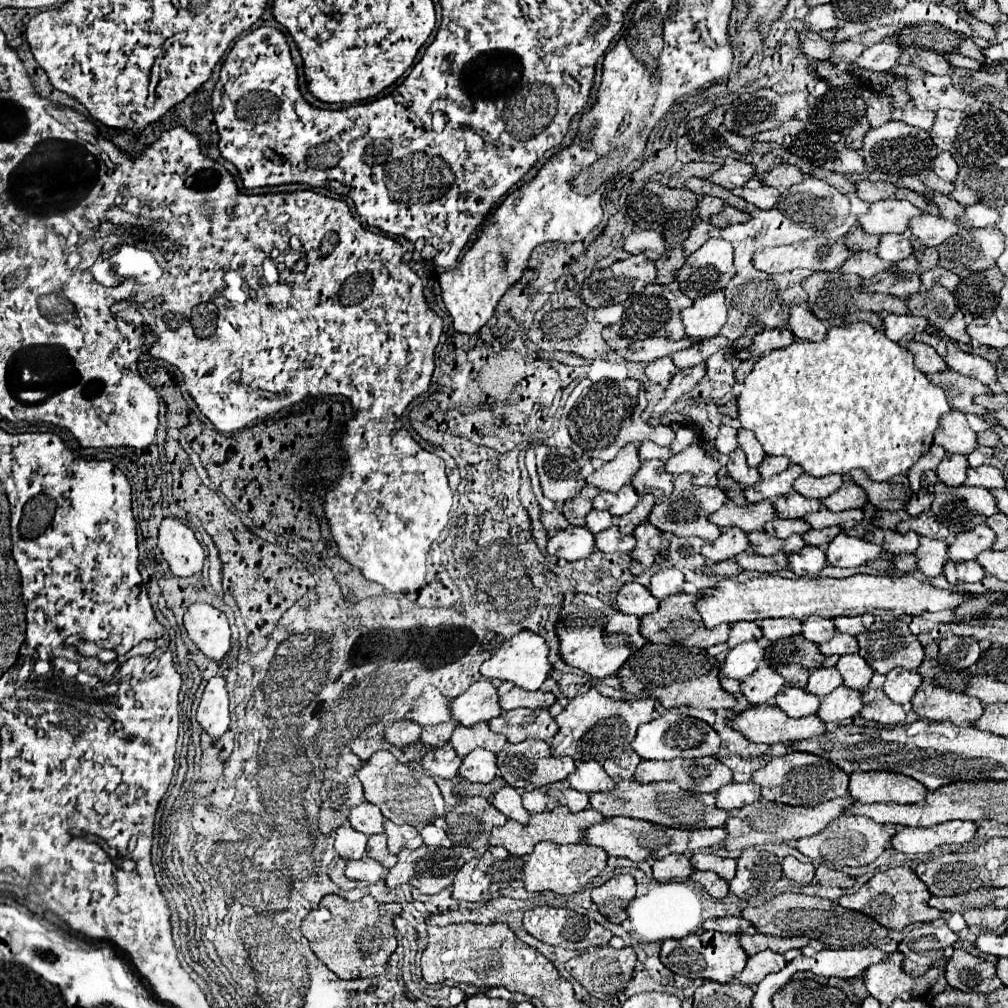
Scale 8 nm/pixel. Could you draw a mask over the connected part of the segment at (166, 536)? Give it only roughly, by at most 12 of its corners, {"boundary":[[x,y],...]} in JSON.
{"boundary":[[178,517],[160,523],[158,547],[176,576],[197,574],[204,549]]}

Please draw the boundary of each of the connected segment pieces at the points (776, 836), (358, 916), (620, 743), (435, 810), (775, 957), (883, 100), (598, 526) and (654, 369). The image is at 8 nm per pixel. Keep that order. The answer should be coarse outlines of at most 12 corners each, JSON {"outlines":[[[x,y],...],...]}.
{"outlines":[[[852,797],[816,807],[760,799],[724,823],[728,851],[812,837]],[[326,895],[302,921],[340,979],[386,971],[398,903]],[[596,689],[556,715],[554,757],[606,761],[630,747],[654,701]],[[374,753],[356,775],[392,823],[446,815],[434,779]],[[760,951],[736,975],[742,985],[758,985],[786,967],[780,953]],[[872,95],[866,103],[870,127],[890,121],[892,99]],[[592,509],[586,515],[586,527],[592,533],[612,525],[610,513]],[[670,357],[646,365],[646,377],[662,387],[668,385],[676,365]]]}

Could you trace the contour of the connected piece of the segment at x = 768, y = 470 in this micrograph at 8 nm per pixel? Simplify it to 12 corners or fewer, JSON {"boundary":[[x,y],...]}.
{"boundary":[[764,457],[758,465],[762,479],[788,469],[788,457]]}

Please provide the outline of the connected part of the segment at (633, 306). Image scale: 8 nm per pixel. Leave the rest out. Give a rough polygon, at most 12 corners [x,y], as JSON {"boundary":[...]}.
{"boundary":[[646,285],[628,297],[626,337],[684,339],[678,285]]}

